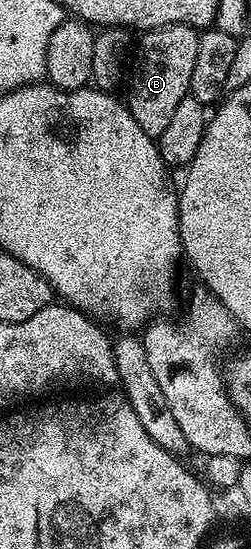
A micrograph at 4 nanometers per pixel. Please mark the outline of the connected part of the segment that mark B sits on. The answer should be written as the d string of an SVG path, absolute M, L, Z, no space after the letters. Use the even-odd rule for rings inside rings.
M160 26L157 30L144 31L140 35L141 43L138 46L136 43L132 51L123 101L139 128L143 128L151 139L156 140L166 130L179 100L190 97L191 72L195 68L195 55L199 48L197 36L198 31L191 26Z

